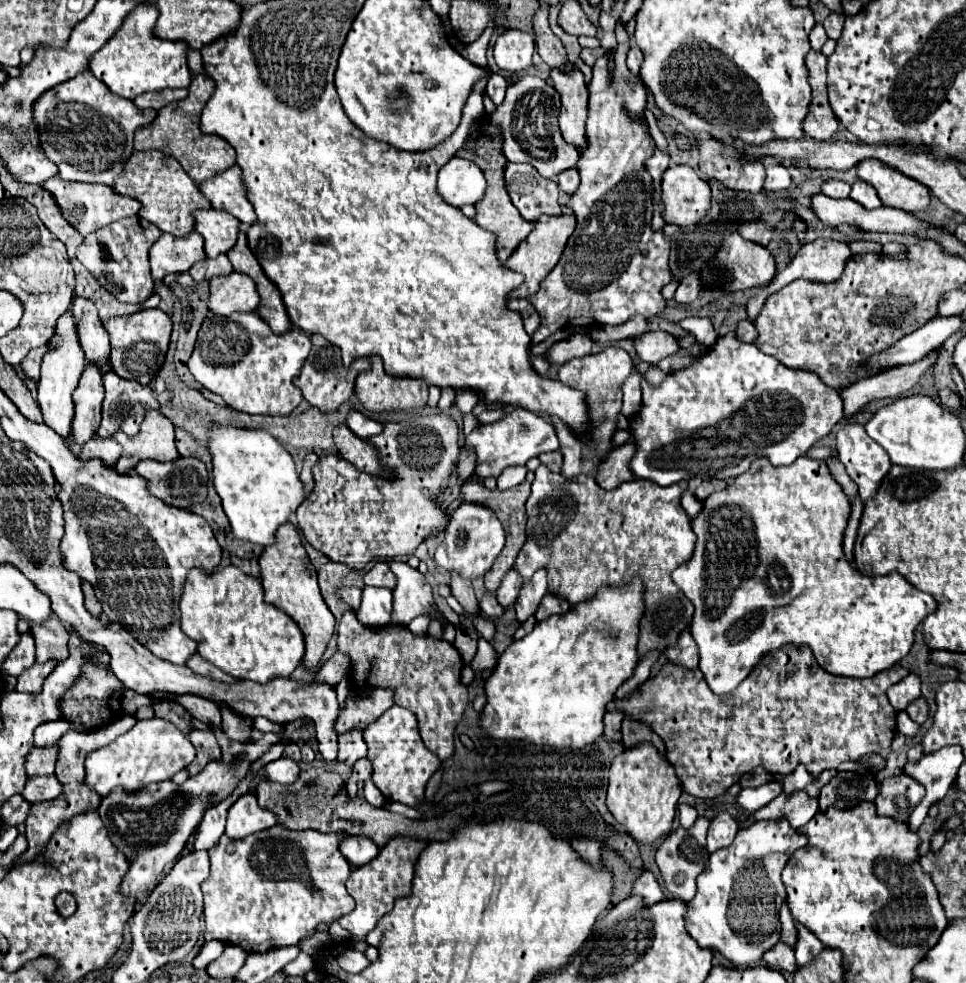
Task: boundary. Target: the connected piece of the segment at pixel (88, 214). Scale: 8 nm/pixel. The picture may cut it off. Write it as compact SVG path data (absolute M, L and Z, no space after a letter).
M58 175L46 179L40 183L42 189L46 189L54 201L58 203L60 211L62 211L62 217L66 221L70 221L70 225L74 225L74 229L80 233L80 235L88 235L112 221L118 221L118 219L124 219L124 217L132 217L138 213L140 205L138 201L134 199L128 199L128 197L118 197L110 187L106 185L100 185L100 183L78 183L78 181L64 181L60 179Z

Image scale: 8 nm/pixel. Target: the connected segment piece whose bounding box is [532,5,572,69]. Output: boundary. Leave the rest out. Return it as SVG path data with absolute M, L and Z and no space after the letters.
M542 5L534 17L532 17L532 25L534 25L534 43L536 43L536 51L542 57L542 61L550 67L562 67L562 69L572 69L572 63L566 59L566 49L564 45L558 41L558 37L550 31L548 25L548 5Z

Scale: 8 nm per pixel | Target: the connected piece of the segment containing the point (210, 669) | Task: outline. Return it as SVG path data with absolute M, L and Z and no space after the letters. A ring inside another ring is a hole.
M198 653L196 655L192 655L188 661L186 661L186 667L190 667L194 673L198 673L198 675L204 675L204 677L210 677L210 679L218 679L218 681L226 681L226 683L230 683L230 681L236 681L236 679L232 679L232 677L228 677L226 673L222 673L218 667L214 667L212 663L208 663L206 659L202 659Z

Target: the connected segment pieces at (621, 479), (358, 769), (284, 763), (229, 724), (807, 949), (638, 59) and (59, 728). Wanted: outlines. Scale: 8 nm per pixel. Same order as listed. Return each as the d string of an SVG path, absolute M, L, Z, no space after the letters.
M626 443L622 447L614 447L608 457L602 461L602 465L596 469L596 483L610 491L616 489L618 485L632 481L634 477L630 477L630 469L628 469L628 461L634 455L634 445Z
M366 757L360 759L360 761L356 761L356 765L354 765L354 779L356 781L370 779L370 763L366 761Z
M280 757L278 761L272 761L266 765L266 775L270 777L270 781L274 783L284 783L290 785L298 779L300 775L300 765L294 759L288 757Z
M220 707L220 711L222 711L222 731L228 735L228 739L248 743L252 739L250 737L252 719L244 715L236 715L228 707Z
M794 921L794 923L798 929L798 943L794 945L794 951L796 951L798 967L802 967L802 965L806 965L806 961L810 961L810 957L816 957L824 949L824 945L802 923L798 923L798 921Z
M632 45L632 47L630 47L630 51L628 51L628 59L626 59L626 65L628 65L630 73L638 75L638 69L640 69L642 61L644 61L644 55L642 55L642 51L640 51L636 45Z
M48 721L48 723L42 723L34 731L34 745L36 747L52 747L70 729L74 729L74 727L68 721Z

